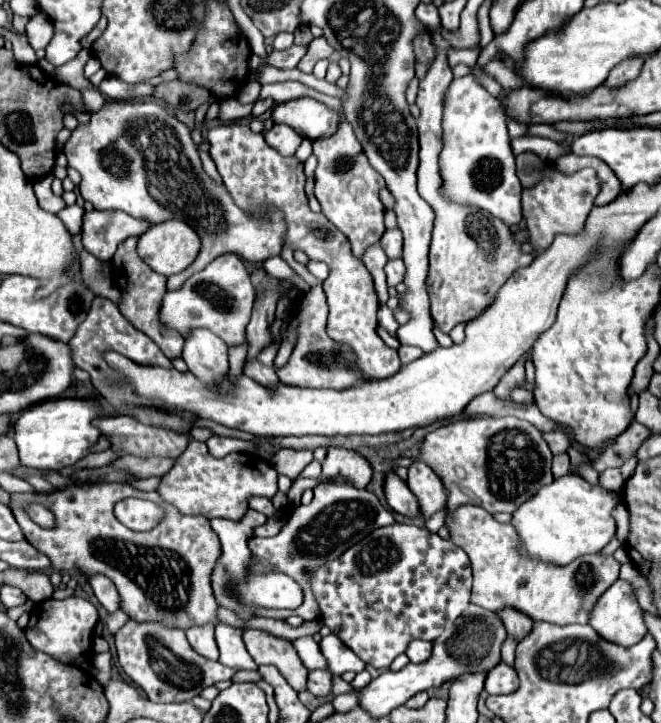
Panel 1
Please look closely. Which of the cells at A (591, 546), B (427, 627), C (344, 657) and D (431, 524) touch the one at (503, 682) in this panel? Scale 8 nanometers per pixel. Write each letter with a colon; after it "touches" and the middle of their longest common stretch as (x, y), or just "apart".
A: apart
B: apart
C: apart
D: apart

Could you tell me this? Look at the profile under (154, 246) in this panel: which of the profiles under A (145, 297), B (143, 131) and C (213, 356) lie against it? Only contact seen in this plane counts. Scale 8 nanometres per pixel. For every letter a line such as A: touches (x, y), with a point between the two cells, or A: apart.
A: touches (146, 263)
B: touches (197, 235)
C: apart

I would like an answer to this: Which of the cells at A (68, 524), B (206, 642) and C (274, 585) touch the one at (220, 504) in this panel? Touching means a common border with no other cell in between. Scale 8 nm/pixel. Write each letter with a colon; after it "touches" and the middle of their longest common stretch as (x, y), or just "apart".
A: touches (178, 509)
B: apart
C: touches (230, 519)

